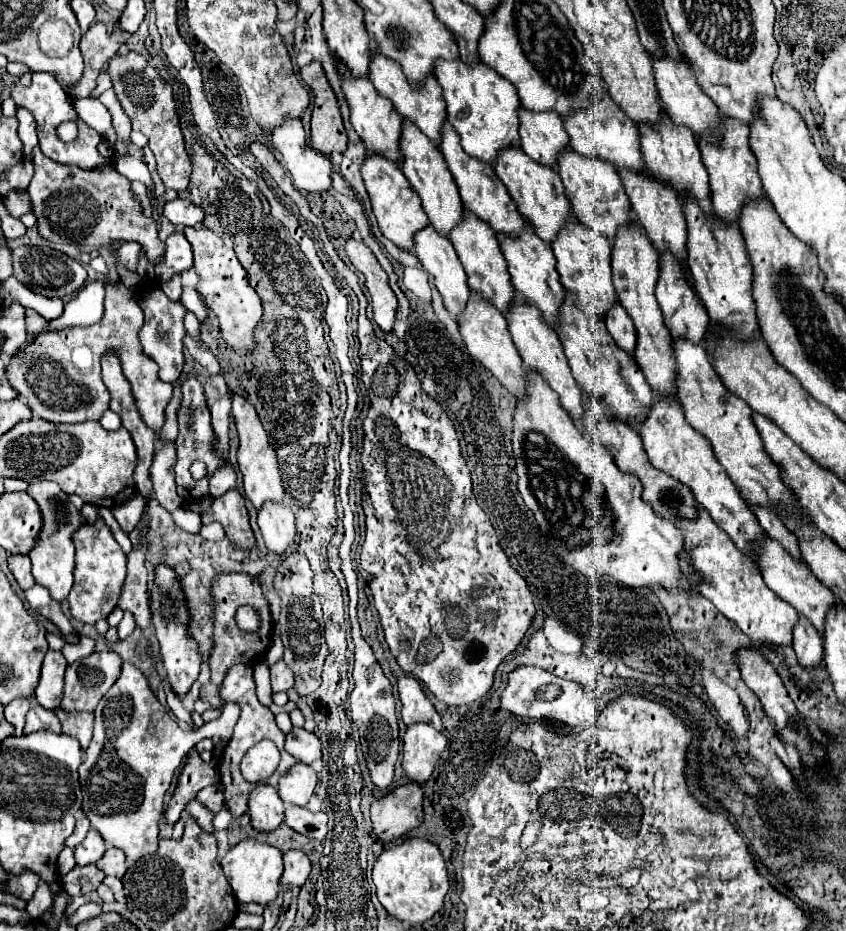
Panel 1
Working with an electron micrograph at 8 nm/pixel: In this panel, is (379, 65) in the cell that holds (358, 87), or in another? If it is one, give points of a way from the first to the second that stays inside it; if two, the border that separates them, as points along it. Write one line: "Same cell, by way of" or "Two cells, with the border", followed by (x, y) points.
Two cells, with the border (369, 77), (376, 90), (382, 96), (389, 98), (389, 101), (392, 101), (395, 111), (403, 119)

